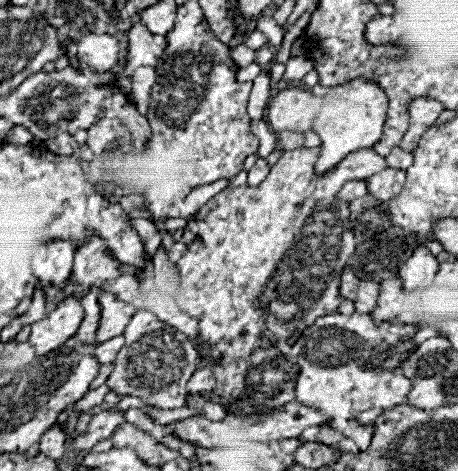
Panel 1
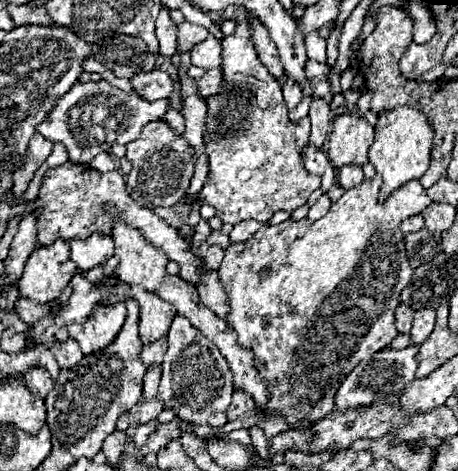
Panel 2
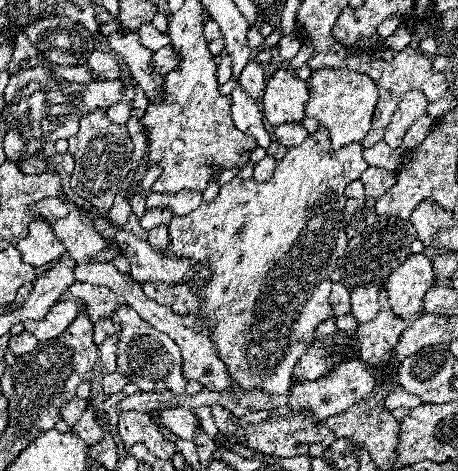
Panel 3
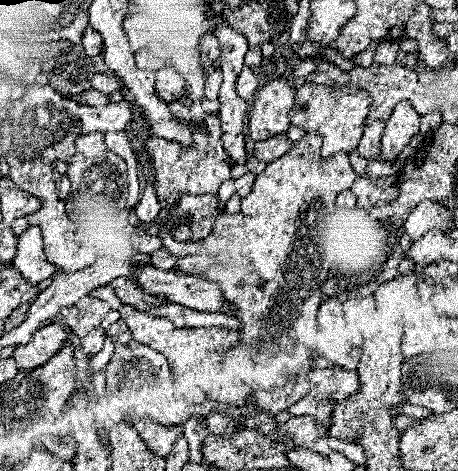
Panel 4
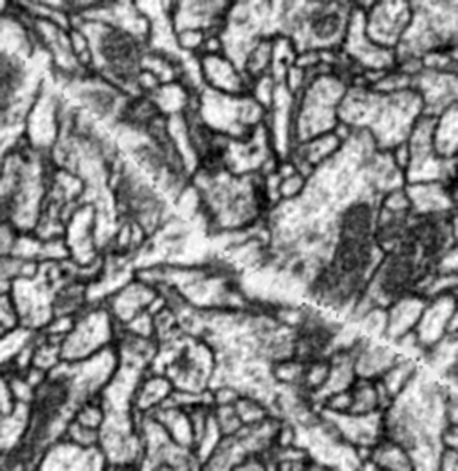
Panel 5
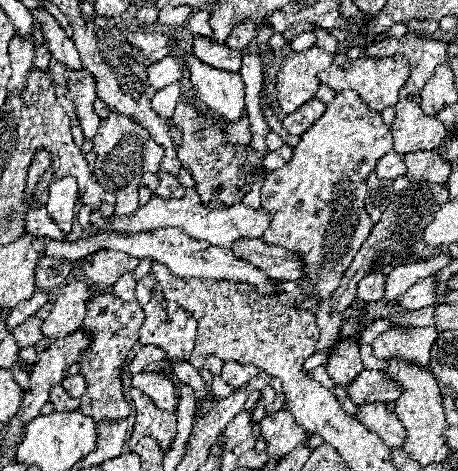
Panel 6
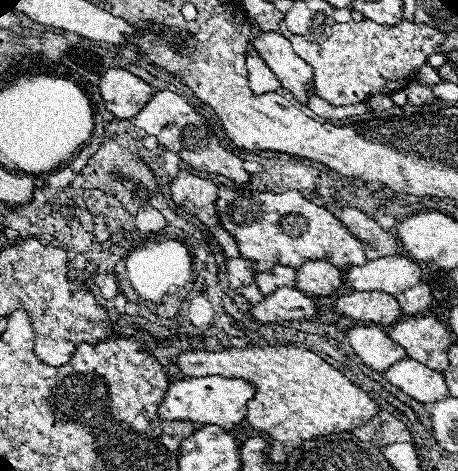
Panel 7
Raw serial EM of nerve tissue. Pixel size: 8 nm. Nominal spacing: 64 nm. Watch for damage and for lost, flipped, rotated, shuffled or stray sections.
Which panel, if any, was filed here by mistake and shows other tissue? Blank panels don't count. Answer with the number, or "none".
7

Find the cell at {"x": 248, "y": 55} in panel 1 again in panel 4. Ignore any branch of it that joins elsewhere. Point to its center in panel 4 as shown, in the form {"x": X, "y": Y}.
{"x": 215, "y": 79}

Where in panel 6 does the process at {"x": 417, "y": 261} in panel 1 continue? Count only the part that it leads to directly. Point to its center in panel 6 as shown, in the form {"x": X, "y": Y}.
{"x": 422, "y": 294}

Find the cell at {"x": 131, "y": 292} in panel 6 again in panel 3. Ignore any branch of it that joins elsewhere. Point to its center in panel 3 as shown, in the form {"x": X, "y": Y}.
{"x": 106, "y": 328}

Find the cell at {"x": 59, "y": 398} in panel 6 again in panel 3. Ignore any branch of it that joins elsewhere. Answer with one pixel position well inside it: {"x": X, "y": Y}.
{"x": 88, "y": 429}

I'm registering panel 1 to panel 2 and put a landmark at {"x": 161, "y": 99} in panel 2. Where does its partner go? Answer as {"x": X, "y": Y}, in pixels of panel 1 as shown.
{"x": 116, "y": 69}

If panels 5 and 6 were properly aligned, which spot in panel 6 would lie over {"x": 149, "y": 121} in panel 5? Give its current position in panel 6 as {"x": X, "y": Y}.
{"x": 134, "y": 97}

